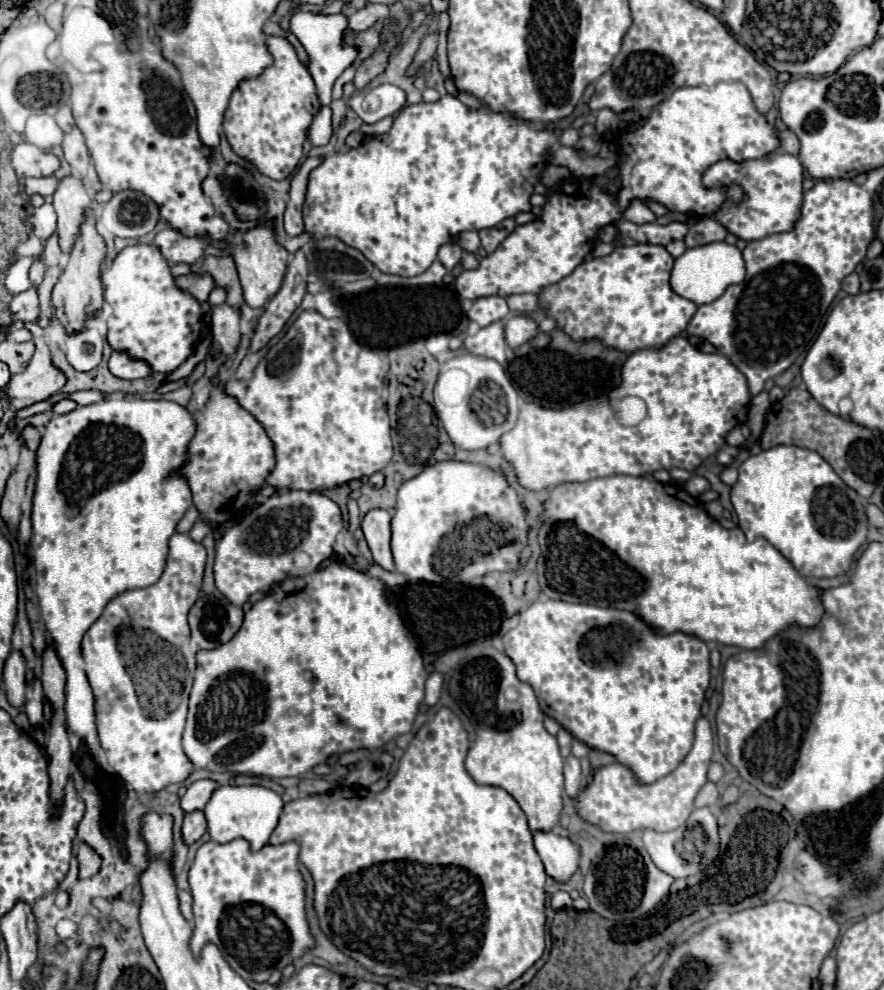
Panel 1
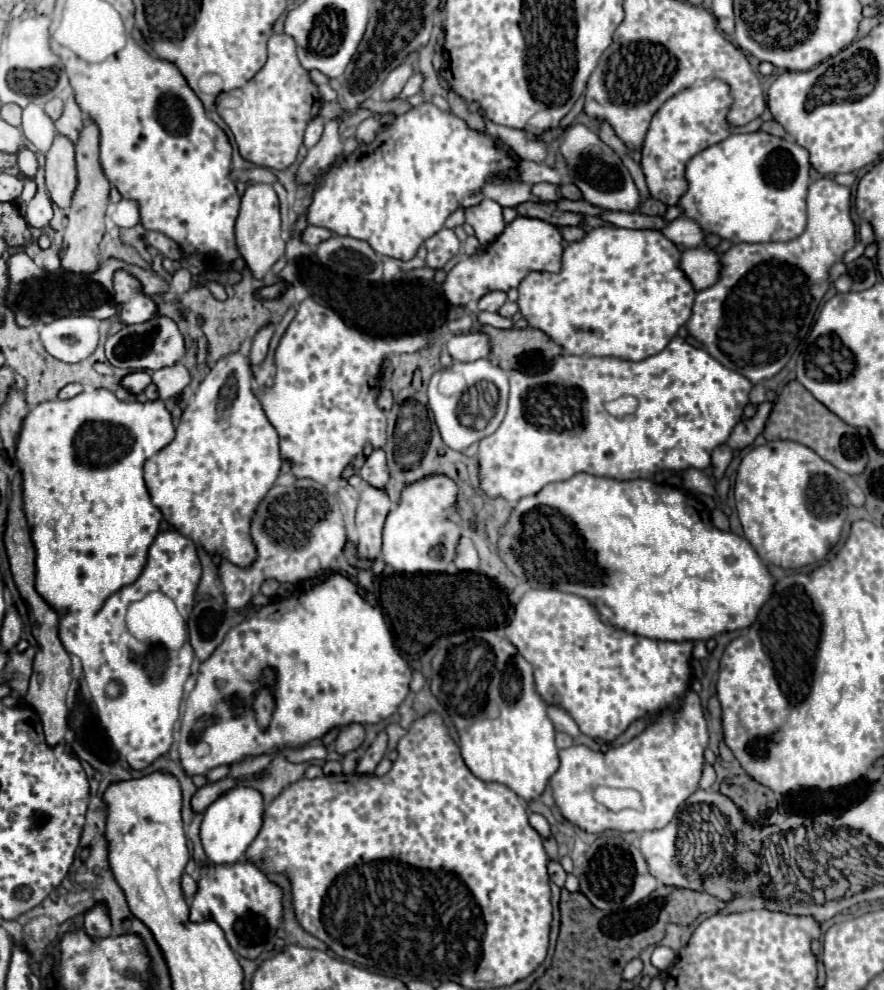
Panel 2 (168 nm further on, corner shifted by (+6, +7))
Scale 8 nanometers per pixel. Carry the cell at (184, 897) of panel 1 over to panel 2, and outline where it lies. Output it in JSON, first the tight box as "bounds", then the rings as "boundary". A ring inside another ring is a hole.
{"bounds":[182,873,198,903],"boundary":[[[184,873],[184,875],[182,875],[182,891],[184,891],[184,897],[186,897],[188,903],[194,899],[196,889],[198,889],[198,883],[196,883],[188,873]]]}

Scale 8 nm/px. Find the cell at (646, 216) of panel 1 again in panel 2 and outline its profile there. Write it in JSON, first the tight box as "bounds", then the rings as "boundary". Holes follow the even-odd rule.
{"bounds":[560,123,640,211],"boundary":[[[576,123],[566,129],[566,135],[560,143],[560,153],[564,157],[564,167],[566,167],[566,181],[574,183],[584,199],[592,205],[598,205],[602,209],[610,211],[636,211],[640,203],[640,193],[624,167],[622,159],[616,155],[614,149],[610,149],[598,133],[594,133],[590,127],[584,123]]]}

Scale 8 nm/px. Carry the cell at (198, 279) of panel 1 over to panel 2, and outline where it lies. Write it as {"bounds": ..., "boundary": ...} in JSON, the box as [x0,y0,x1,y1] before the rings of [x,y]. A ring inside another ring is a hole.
{"bounds":[6,251,168,327],"boundary":[[[22,251],[10,255],[8,259],[8,291],[6,291],[6,307],[14,313],[16,323],[20,327],[30,327],[36,321],[42,323],[50,323],[58,317],[66,317],[66,315],[90,315],[96,319],[110,319],[112,315],[116,315],[118,305],[112,301],[114,295],[114,273],[116,271],[126,271],[132,277],[136,277],[140,281],[140,289],[144,295],[158,295],[162,291],[168,289],[168,283],[164,279],[160,279],[158,275],[144,271],[136,265],[118,261],[118,259],[108,259],[104,261],[94,273],[72,273],[66,269],[58,269],[56,273],[46,273],[42,271],[34,259]]]}

